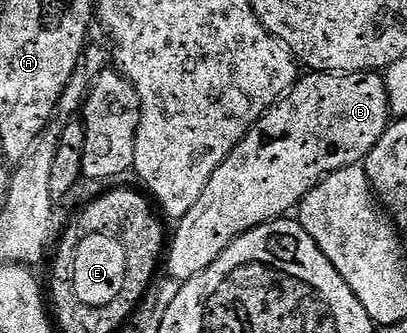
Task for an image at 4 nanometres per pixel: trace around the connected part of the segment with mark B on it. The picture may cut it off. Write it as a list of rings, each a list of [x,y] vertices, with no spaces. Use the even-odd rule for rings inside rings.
[[[364,70],[358,74],[322,74],[320,72],[309,72],[298,81],[297,85],[274,104],[259,119],[256,124],[249,129],[247,136],[240,142],[233,151],[227,156],[227,160],[223,160],[223,164],[219,164],[219,168],[215,172],[215,176],[211,176],[211,180],[207,184],[207,188],[203,188],[203,196],[199,196],[199,200],[195,200],[195,208],[191,208],[191,212],[187,212],[187,216],[183,216],[177,223],[177,231],[172,231],[171,241],[167,246],[167,253],[163,258],[163,266],[169,269],[169,274],[173,278],[177,278],[178,283],[190,282],[195,276],[199,276],[199,272],[207,272],[207,268],[211,268],[211,264],[215,264],[215,260],[219,260],[219,256],[223,256],[223,252],[227,252],[227,248],[239,236],[243,236],[247,232],[251,232],[255,225],[262,226],[268,222],[275,222],[279,218],[284,218],[290,212],[296,211],[300,207],[301,201],[312,192],[312,190],[321,183],[329,174],[339,172],[348,166],[355,166],[364,163],[365,158],[375,148],[375,144],[385,135],[385,130],[391,125],[391,115],[389,112],[389,97],[387,96],[387,88],[385,87],[385,79],[380,73]],[[257,190],[257,202],[251,195]]]

